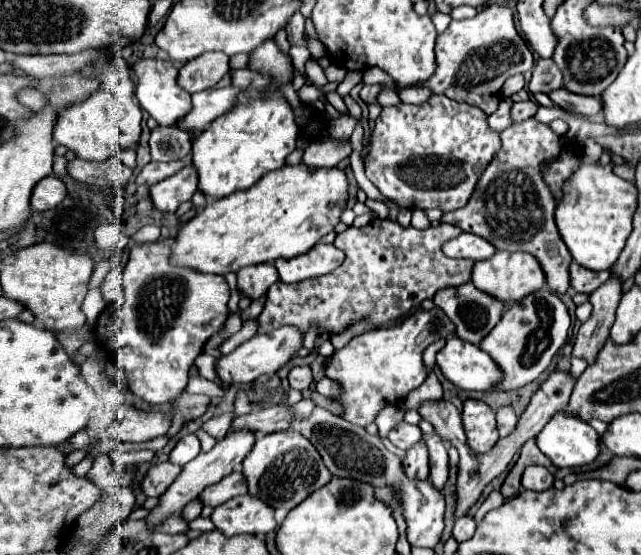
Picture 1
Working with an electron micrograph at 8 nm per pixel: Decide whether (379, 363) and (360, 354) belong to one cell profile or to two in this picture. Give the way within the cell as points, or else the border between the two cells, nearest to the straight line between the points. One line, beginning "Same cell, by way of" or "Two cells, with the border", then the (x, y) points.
Same cell, by way of (373, 362)

